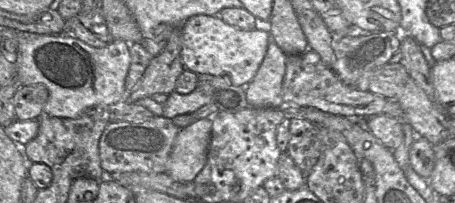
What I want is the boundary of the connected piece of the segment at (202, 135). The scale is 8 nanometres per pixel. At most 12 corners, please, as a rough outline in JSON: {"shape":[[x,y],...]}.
{"shape":[[212,119],[180,128],[165,173],[193,182],[207,163]]}

